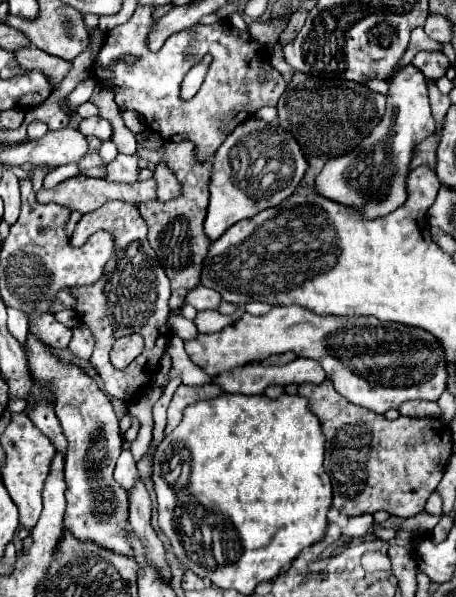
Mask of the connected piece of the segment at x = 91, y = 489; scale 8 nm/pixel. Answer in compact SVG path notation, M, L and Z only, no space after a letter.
M31 333L27 339L27 349L29 367L35 379L53 387L57 393L55 411L69 443L65 455L65 529L79 541L93 541L107 551L133 557L133 547L127 541L129 491L113 481L113 469L123 449L123 439L119 435L117 415L109 403L109 397L99 389L95 379L87 377L79 367L63 365Z

